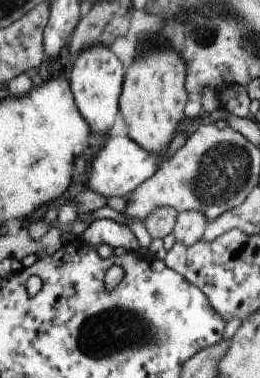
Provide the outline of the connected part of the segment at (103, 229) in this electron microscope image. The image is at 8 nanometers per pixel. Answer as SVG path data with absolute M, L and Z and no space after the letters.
M96 219L86 225L86 229L80 235L78 243L86 243L90 247L98 247L102 243L110 245L112 249L122 247L126 253L140 253L140 243L134 233L126 225L118 225L116 221L110 219Z

